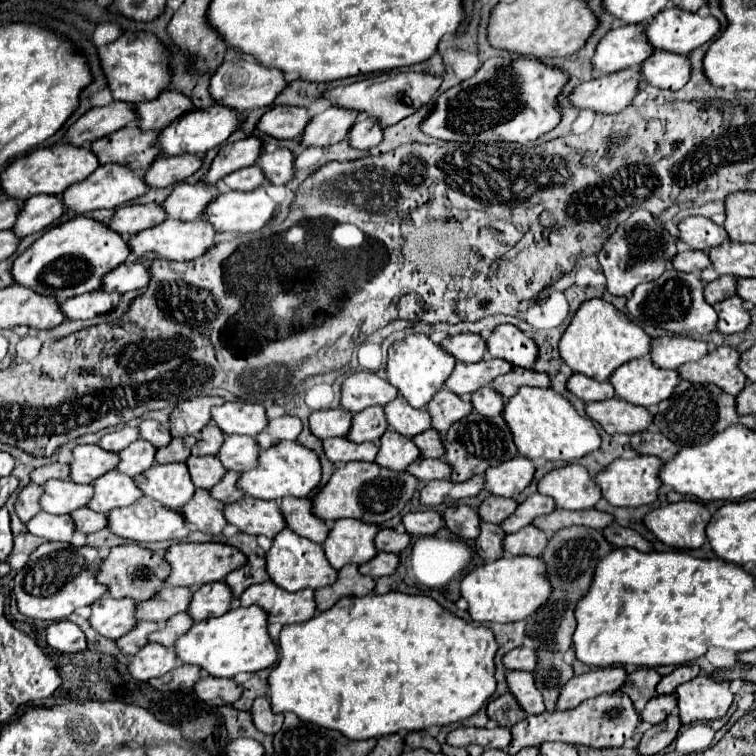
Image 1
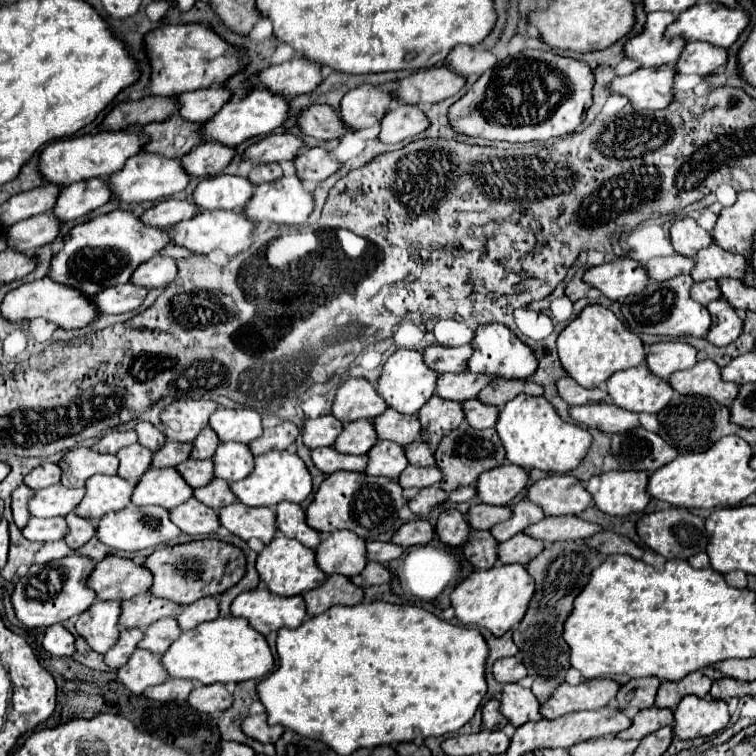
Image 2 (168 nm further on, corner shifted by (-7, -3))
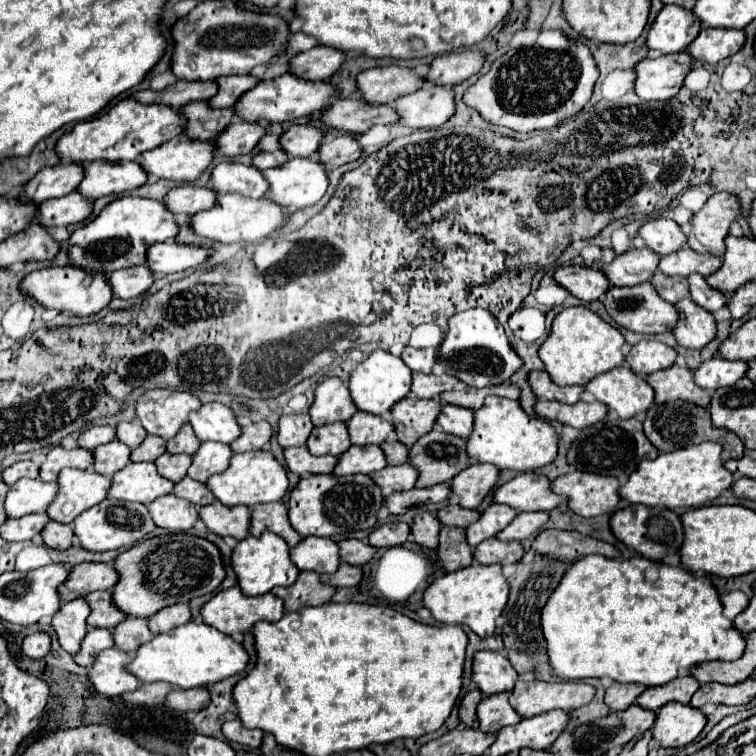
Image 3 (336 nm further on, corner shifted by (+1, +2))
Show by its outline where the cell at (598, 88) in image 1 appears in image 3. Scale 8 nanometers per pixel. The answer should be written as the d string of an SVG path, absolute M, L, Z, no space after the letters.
M685 52L645 58L635 64L635 92L641 100L669 100L679 92L689 70L691 56Z

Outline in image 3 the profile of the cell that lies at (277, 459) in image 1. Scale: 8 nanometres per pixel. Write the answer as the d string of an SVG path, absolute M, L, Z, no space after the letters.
M255 450L255 452L235 454L231 458L229 468L221 474L213 474L207 480L207 486L225 506L237 506L237 504L255 506L261 502L281 500L289 490L289 478L287 478L287 470L277 462L277 458L271 452Z

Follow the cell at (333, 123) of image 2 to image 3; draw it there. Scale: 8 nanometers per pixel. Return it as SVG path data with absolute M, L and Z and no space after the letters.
M335 100L321 112L321 122L327 128L343 130L347 134L363 134L375 124L393 124L397 114L393 106L369 106L361 100Z

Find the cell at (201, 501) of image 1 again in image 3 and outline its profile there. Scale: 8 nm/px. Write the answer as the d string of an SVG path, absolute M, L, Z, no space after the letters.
M175 494L161 496L149 504L149 512L157 526L165 528L172 533L186 532L195 526L199 520L199 508Z

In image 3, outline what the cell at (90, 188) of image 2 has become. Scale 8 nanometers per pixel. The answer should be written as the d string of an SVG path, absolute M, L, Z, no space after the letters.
M91 162L83 166L83 180L75 188L91 202L125 190L135 190L147 182L145 172L137 162Z

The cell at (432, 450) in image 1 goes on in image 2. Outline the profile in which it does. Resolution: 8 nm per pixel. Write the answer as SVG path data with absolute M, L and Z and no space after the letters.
M413 441L405 447L405 455L407 455L407 461L411 465L417 465L417 467L433 467L435 465L435 459L433 459L433 451L427 443L423 441Z

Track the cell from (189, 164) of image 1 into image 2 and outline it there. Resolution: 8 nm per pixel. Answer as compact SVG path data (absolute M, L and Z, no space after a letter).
M219 141L215 143L201 143L197 145L189 155L185 155L183 167L189 171L193 177L203 177L203 175L219 175L235 157L235 147L227 147Z

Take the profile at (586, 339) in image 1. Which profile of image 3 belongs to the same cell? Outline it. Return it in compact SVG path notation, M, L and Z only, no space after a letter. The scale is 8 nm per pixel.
M571 306L555 316L551 334L539 348L539 356L553 382L557 382L559 386L571 386L585 384L597 374L621 366L625 362L623 344L623 334L615 326L605 322L599 314L595 314L587 306Z

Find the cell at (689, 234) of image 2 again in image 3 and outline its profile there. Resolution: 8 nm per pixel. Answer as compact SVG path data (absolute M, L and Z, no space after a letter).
M655 218L647 222L639 230L639 238L657 254L673 254L687 246L687 236L683 234L681 226L669 218Z

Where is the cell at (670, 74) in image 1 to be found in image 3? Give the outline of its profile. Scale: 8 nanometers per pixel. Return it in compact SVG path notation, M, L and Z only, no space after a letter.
M701 28L699 36L685 48L685 52L701 64L717 64L727 56L741 50L745 42L743 30L721 30L721 28Z

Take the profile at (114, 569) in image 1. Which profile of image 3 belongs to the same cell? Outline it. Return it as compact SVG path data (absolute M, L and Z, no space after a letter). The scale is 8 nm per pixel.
M77 564L71 568L67 582L59 588L59 596L63 600L75 600L95 590L111 590L111 586L117 584L117 578L117 570L113 570L109 564Z

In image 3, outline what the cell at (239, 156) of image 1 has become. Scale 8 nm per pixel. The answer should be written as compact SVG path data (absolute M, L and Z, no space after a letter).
M293 124L287 132L281 134L281 148L289 158L309 158L315 156L323 134L317 128L307 124Z

